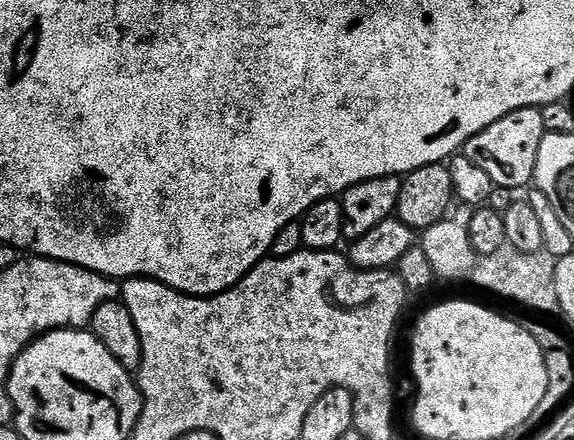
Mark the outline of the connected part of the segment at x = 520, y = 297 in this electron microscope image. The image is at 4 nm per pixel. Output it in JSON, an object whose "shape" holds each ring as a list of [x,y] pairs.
{"shape":[[[505,248],[494,252],[490,256],[480,258],[472,267],[470,281],[500,298],[509,298],[516,302],[517,307],[527,308],[533,312],[548,316],[551,310],[558,307],[558,296],[554,288],[554,272],[556,271],[557,259],[549,254],[530,252],[518,252],[511,248]]]}

